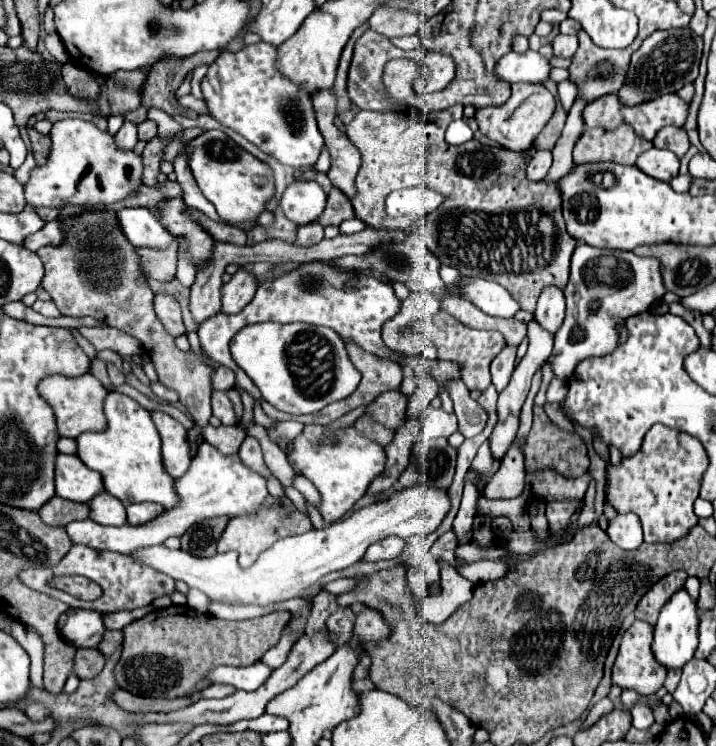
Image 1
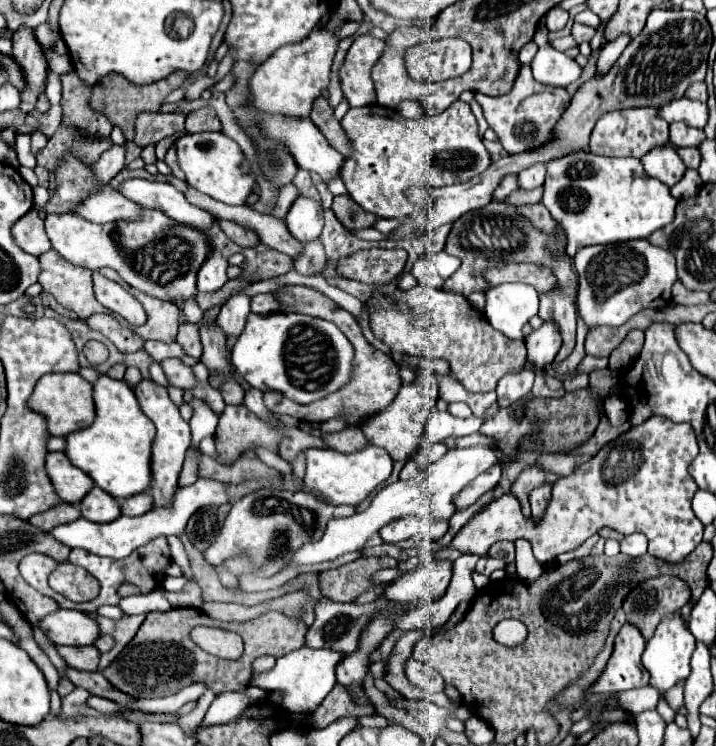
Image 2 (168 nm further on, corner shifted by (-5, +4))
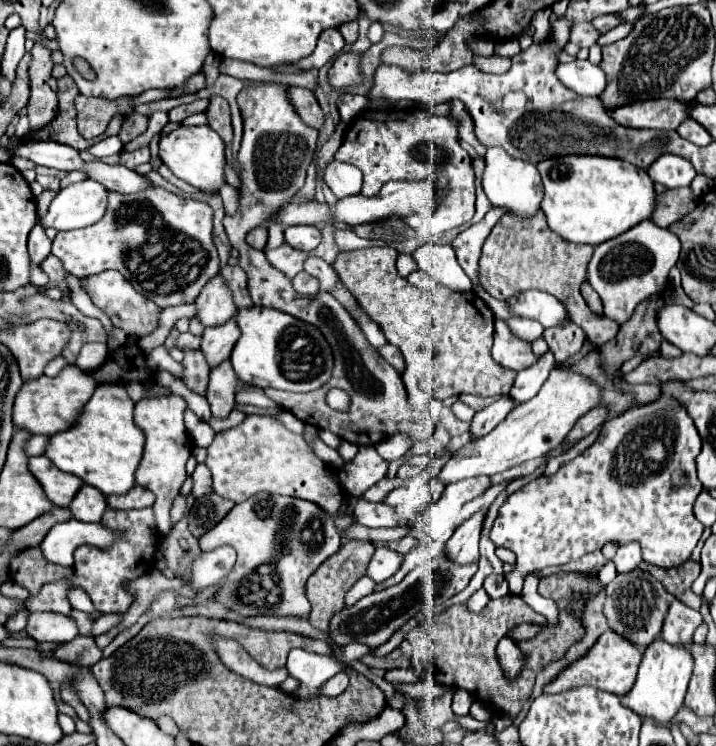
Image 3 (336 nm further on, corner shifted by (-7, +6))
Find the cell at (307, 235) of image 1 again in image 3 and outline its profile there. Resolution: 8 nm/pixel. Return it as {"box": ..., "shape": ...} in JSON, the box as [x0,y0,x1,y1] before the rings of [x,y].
{"box":[293,272,319,294],"shape":[[[299,272],[293,278],[293,288],[299,294],[317,294],[319,292],[319,282],[315,282],[315,278],[311,278],[311,274],[307,272]]]}

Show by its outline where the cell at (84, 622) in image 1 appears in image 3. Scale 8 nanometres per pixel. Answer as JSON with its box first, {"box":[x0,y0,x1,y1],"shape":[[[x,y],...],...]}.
{"box":[25,612,79,644],"shape":[[[33,612],[29,616],[25,630],[33,640],[51,642],[51,644],[71,642],[75,636],[79,636],[79,628],[75,620],[71,616],[57,612]]]}

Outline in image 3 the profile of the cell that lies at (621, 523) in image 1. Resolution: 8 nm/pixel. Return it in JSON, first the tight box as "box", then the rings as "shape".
{"box":[613,542,641,572],"shape":[[[629,542],[629,544],[623,544],[619,550],[617,550],[617,554],[615,554],[615,558],[613,558],[613,562],[615,562],[615,566],[617,566],[617,572],[631,572],[631,570],[635,570],[639,564],[641,564],[641,550],[639,550],[639,542]]]}

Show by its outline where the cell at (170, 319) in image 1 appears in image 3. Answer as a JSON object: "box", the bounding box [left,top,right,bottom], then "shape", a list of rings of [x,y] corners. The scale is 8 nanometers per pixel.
{"box":[183,350,209,394],"shape":[[[183,350],[183,368],[185,368],[185,378],[183,382],[197,394],[205,394],[207,382],[209,382],[209,366],[207,360],[203,358],[201,350]]]}

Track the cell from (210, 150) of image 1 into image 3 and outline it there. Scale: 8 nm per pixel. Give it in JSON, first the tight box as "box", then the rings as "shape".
{"box":[159,124,227,194],"shape":[[[207,124],[189,126],[189,128],[179,126],[171,134],[163,136],[159,140],[159,156],[171,168],[171,172],[175,176],[179,176],[181,180],[189,182],[191,186],[195,186],[203,192],[217,194],[221,190],[221,186],[227,184],[227,180],[225,180],[225,142]]]}

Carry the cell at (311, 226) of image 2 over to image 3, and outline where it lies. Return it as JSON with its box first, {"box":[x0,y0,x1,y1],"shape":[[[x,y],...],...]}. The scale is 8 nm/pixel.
{"box":[285,226,321,252],"shape":[[[287,226],[285,242],[297,250],[311,252],[321,242],[321,230],[315,226]]]}

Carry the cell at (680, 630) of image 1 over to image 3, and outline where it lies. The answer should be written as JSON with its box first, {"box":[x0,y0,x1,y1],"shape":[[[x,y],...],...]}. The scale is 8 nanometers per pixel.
{"box":[621,638,695,726],"shape":[[[657,638],[643,652],[637,682],[631,688],[631,692],[621,698],[623,706],[637,712],[641,718],[653,718],[653,720],[657,720],[657,724],[665,726],[677,714],[677,710],[681,708],[681,704],[685,700],[693,664],[695,664],[695,660],[687,646],[669,646],[669,642],[663,642],[661,638]]]}

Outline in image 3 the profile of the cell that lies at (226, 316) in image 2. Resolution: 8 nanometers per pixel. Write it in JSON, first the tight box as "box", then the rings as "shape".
{"box":[201,316,239,368],"shape":[[[235,316],[229,318],[229,322],[225,326],[205,328],[201,350],[203,350],[209,366],[213,368],[219,362],[227,360],[237,340],[239,340],[239,326],[235,322]]]}

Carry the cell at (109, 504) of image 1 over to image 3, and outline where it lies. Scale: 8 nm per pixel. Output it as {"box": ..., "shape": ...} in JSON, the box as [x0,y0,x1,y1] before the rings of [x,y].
{"box":[69,484,109,522],"shape":[[[87,484],[77,492],[73,502],[69,504],[73,518],[83,520],[83,522],[101,522],[107,508],[109,508],[107,498],[99,490],[95,490]]]}

